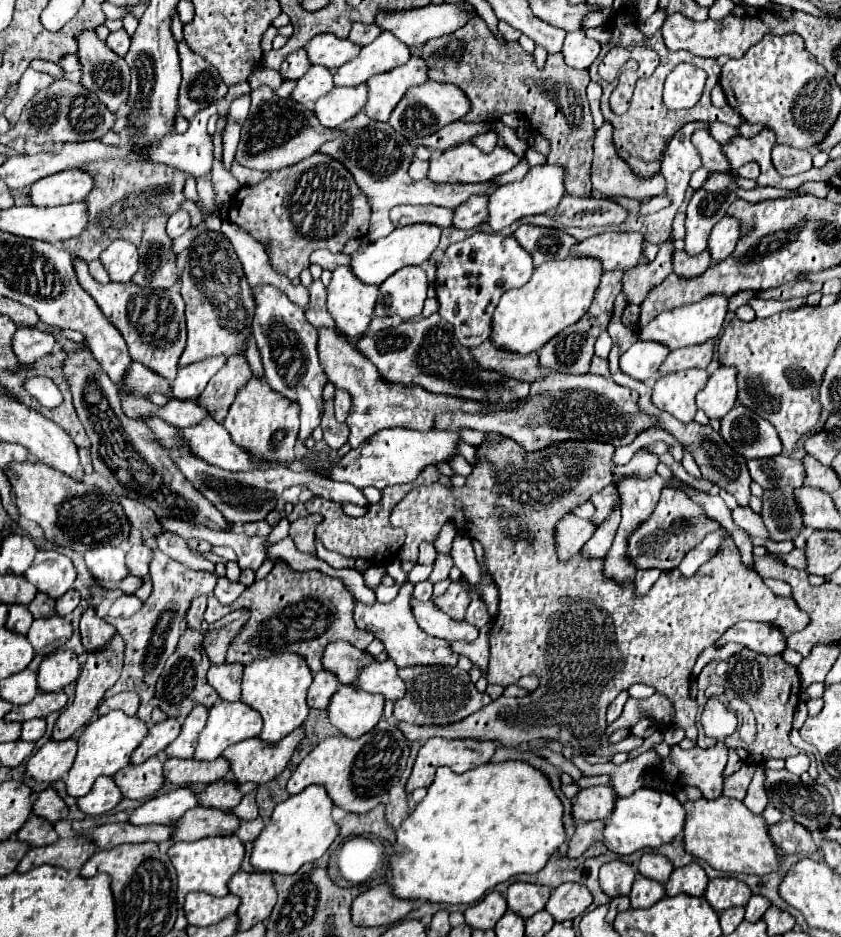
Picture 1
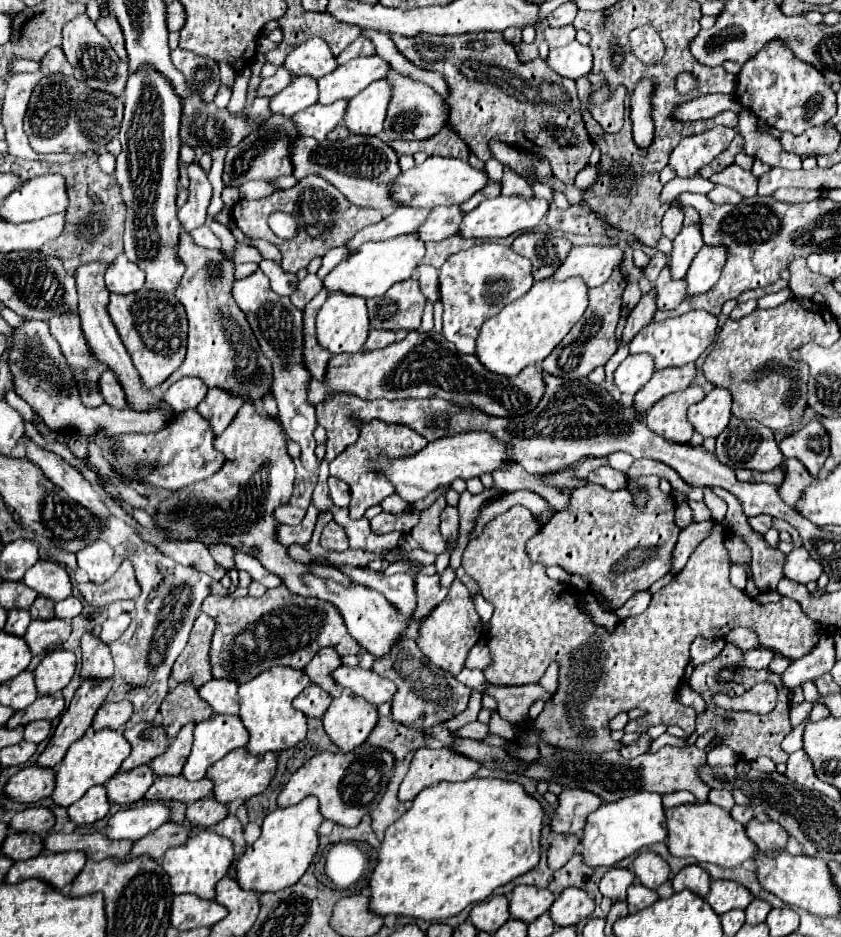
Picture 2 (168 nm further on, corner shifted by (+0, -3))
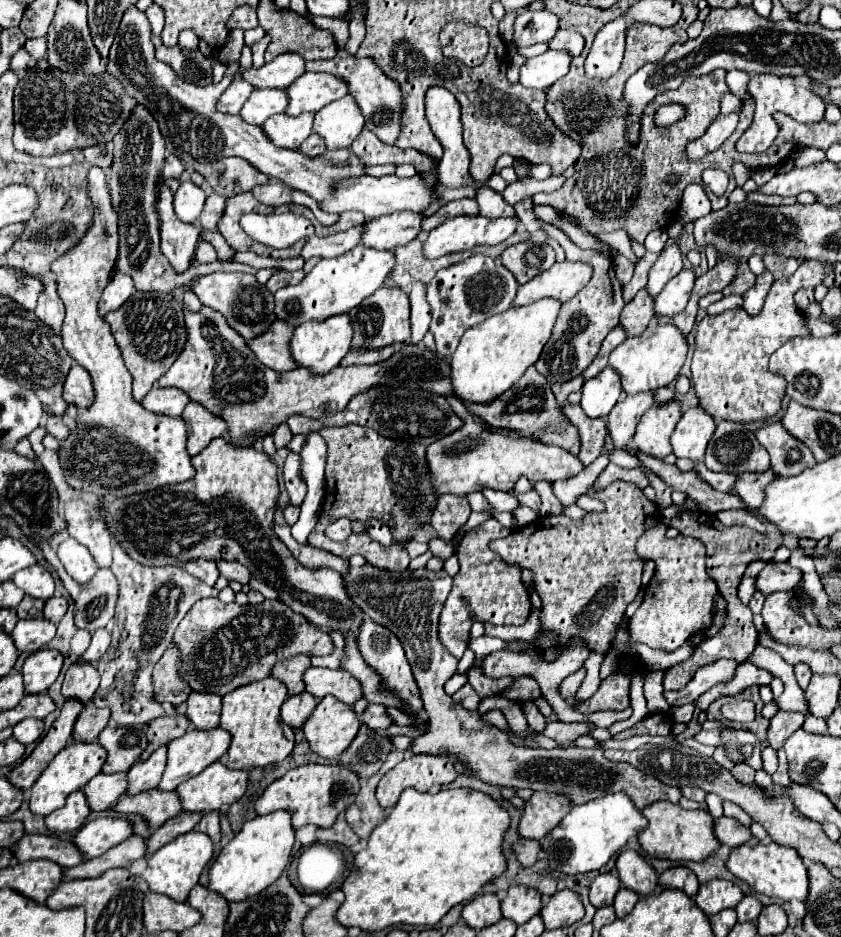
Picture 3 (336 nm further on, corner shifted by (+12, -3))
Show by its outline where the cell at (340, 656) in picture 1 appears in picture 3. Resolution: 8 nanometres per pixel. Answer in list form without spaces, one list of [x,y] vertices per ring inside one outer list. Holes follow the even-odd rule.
[[[296,656],[290,660],[284,660],[274,666],[272,676],[282,680],[288,688],[288,694],[300,694],[304,692],[304,672],[310,668],[310,656]]]

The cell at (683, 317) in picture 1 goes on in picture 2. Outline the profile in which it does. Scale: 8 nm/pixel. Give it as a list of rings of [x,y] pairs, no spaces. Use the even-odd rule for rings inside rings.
[[[692,310],[664,322],[652,322],[646,328],[642,328],[640,334],[634,336],[634,340],[630,342],[630,354],[640,354],[640,352],[650,354],[654,358],[656,370],[684,366],[688,362],[694,362],[710,346],[710,342],[716,336],[716,324],[718,324],[716,316],[700,310]]]

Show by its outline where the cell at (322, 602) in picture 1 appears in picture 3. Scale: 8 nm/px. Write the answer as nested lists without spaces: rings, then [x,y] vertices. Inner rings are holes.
[[[202,598],[200,602],[196,602],[196,604],[188,610],[188,614],[186,614],[186,616],[182,618],[182,622],[178,624],[176,634],[174,634],[174,642],[178,644],[178,648],[180,648],[180,652],[182,652],[182,676],[184,676],[184,680],[192,686],[192,690],[196,690],[196,692],[212,692],[212,694],[220,694],[220,696],[232,692],[232,690],[238,688],[238,686],[244,686],[244,684],[250,684],[250,682],[254,682],[254,680],[262,680],[262,678],[270,676],[270,670],[272,670],[274,664],[280,662],[280,660],[288,660],[288,658],[298,656],[298,654],[328,656],[328,654],[334,652],[334,642],[332,642],[332,638],[330,638],[328,632],[322,632],[322,630],[314,628],[306,616],[300,616],[300,614],[292,612],[292,610],[290,610],[284,602],[280,602],[280,600],[264,600],[262,604],[256,604],[256,606],[252,606],[252,604],[240,606],[240,604],[236,604],[236,602],[232,602],[232,604],[222,604],[218,598]],[[262,616],[268,616],[268,618],[270,618],[270,628],[268,628],[268,634],[264,634],[264,636],[262,636]]]

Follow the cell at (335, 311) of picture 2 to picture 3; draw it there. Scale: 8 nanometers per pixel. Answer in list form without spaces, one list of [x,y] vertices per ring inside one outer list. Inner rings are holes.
[[[340,314],[330,316],[328,320],[308,320],[308,324],[300,324],[292,336],[290,348],[298,366],[306,366],[314,374],[326,374],[334,366],[338,366],[340,360],[346,356],[346,352],[350,350],[350,342],[352,342],[350,316]]]

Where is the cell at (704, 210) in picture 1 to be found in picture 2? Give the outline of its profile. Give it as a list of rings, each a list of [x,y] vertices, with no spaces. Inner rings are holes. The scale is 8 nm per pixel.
[[[686,226],[680,230],[680,234],[674,238],[674,248],[670,254],[670,272],[672,280],[680,280],[686,276],[694,256],[704,246],[700,226]]]

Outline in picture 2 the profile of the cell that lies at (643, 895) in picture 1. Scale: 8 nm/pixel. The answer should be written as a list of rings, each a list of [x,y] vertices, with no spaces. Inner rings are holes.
[[[634,882],[630,888],[628,888],[628,906],[630,906],[630,912],[636,914],[644,908],[648,908],[650,904],[654,904],[658,900],[658,894],[656,890],[648,890],[644,888],[640,882]]]

